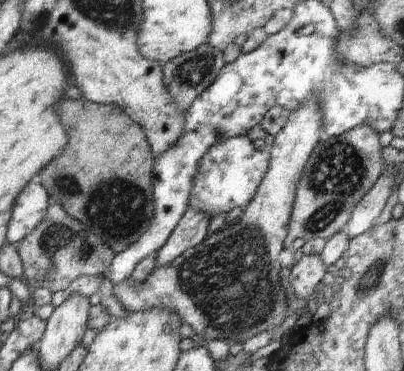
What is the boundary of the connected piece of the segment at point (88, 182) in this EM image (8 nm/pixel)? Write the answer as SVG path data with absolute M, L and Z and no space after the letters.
M63 99L56 105L69 143L33 181L45 189L49 203L57 199L69 215L93 229L114 254L122 253L146 233L154 215L151 171L155 156L146 134L114 104Z

